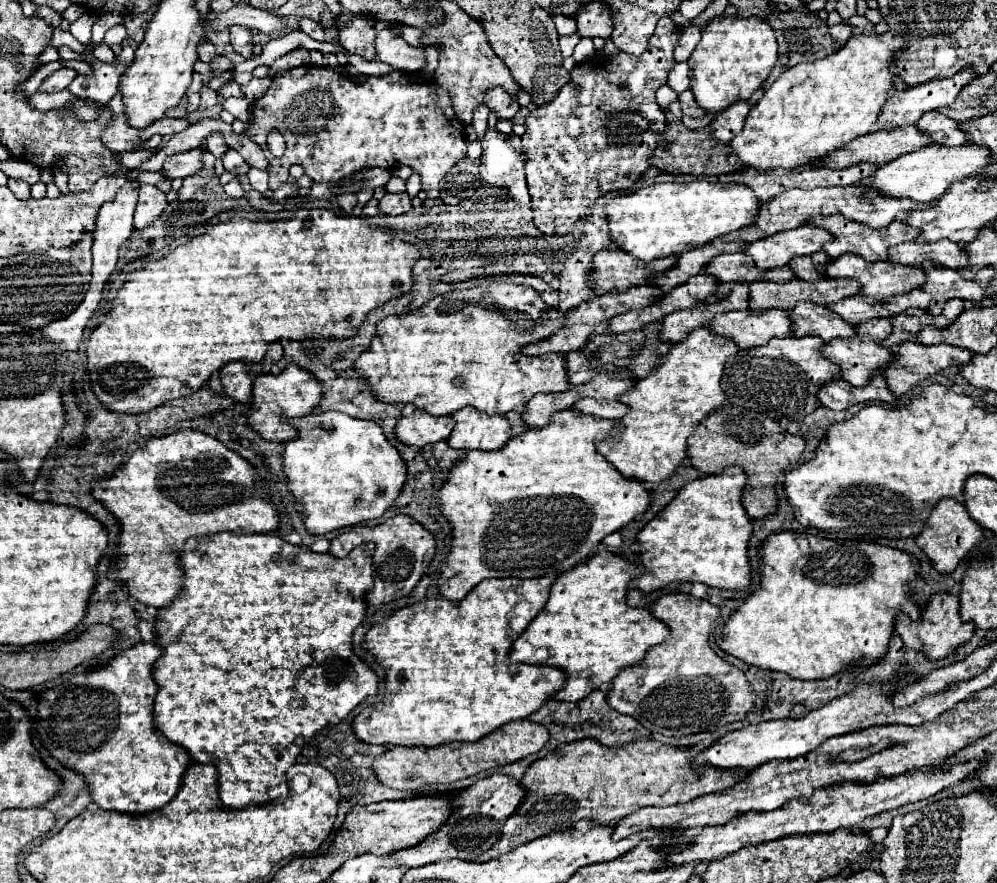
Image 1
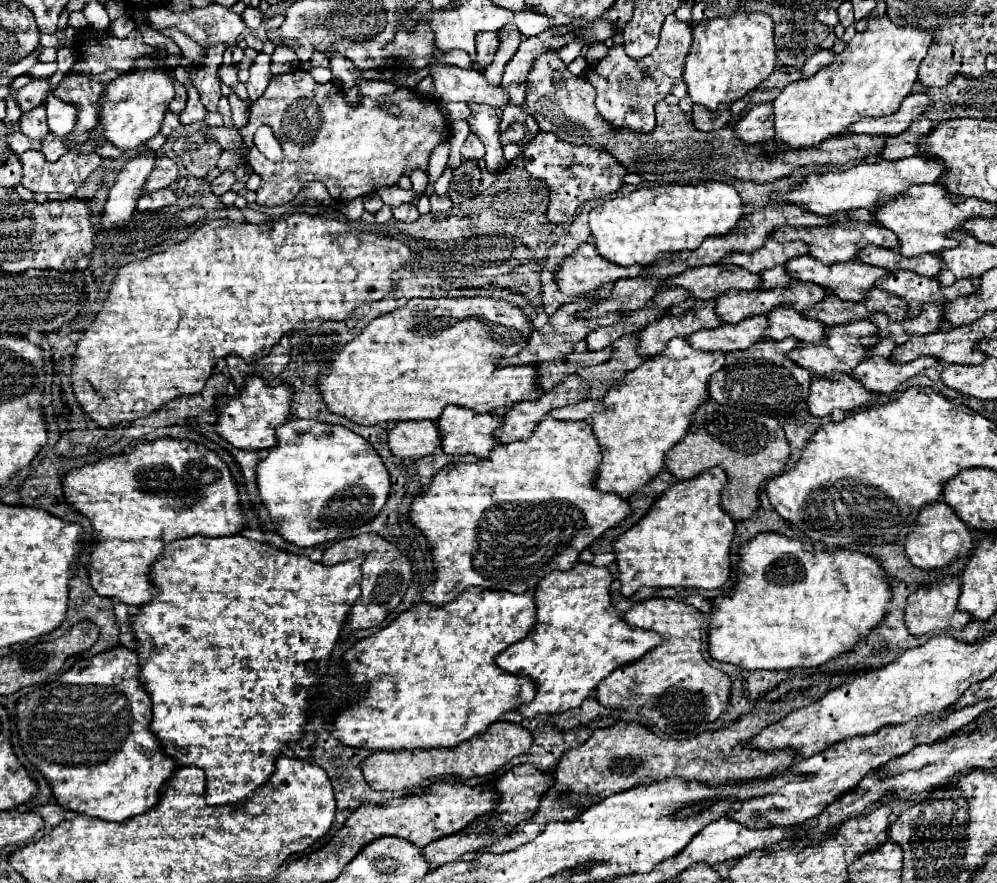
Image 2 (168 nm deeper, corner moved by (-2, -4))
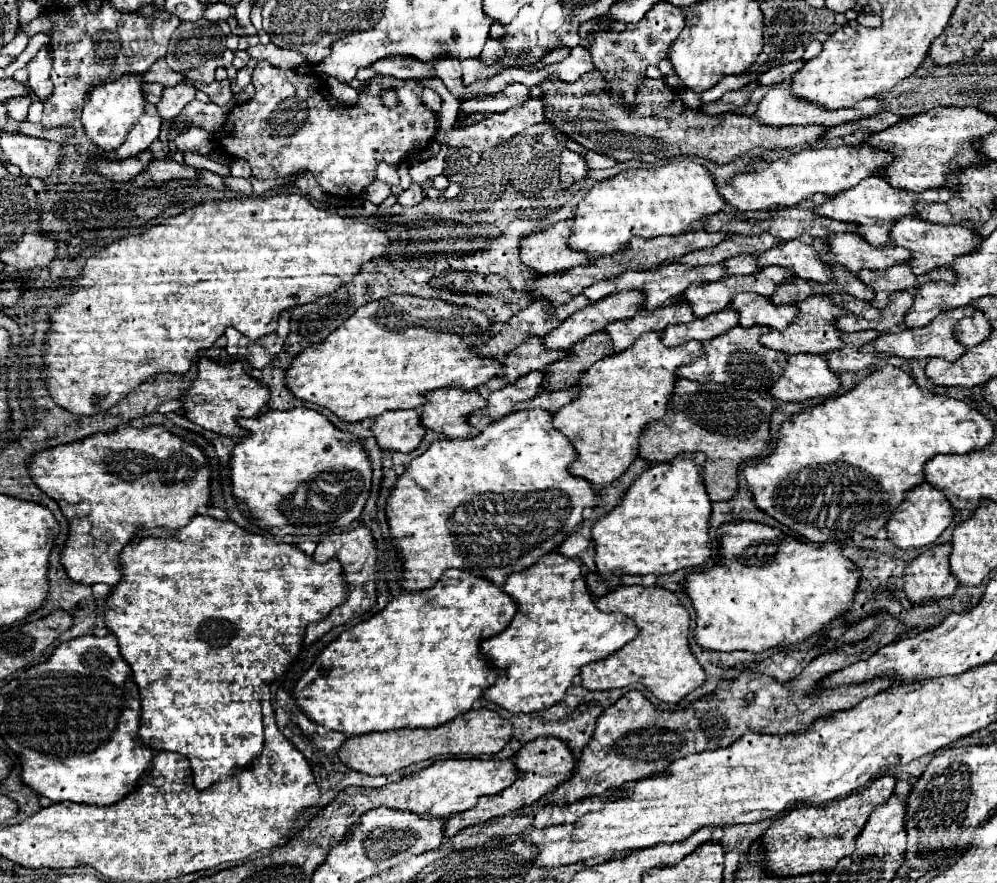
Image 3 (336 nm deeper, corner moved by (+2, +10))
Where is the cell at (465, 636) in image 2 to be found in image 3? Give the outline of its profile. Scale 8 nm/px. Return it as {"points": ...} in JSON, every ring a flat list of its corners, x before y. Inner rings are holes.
{"points":[[450,568,430,590,404,592,372,618,344,630,302,674,292,696,312,722,346,736,396,728,442,726,468,712,472,704,482,698,484,690,496,680,494,670,480,654,480,644,492,634,500,634,510,624,514,614,516,602,492,582,470,576,464,570]]}

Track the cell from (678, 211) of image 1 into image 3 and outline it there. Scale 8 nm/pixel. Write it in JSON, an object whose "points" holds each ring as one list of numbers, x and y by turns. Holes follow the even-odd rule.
{"points":[[674,160,660,168,634,168,634,170,622,170,620,174,596,182,588,194,578,202,576,214,572,218,572,234,568,238,568,246,572,250,582,250,588,254,614,254,616,250,624,250,628,240,632,236,642,238,654,238,662,234,680,234,686,232,686,228,706,216,712,216,720,210,724,210,726,202,720,198,712,174,692,160]]}

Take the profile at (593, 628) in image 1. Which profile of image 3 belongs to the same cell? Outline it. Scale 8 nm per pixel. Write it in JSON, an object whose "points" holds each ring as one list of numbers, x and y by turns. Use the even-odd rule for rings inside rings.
{"points":[[558,552,548,554,548,558,540,558,540,562,536,562,536,566,530,566,528,570,520,570,516,574,510,572,502,586,502,592,516,600,518,612,504,632,480,644,482,656,490,662,492,668,498,670,498,678,488,690,484,690,484,698,514,714,540,712,554,706,564,698,566,688,572,686,582,666,610,656,612,652,634,640,638,634,636,624,630,618,624,618,624,614,606,614,594,606,594,598,590,596,590,590,582,576,582,562,576,558,564,558]]}

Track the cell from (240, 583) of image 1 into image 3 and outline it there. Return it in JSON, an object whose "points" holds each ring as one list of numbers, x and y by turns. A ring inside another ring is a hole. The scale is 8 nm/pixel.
{"points":[[194,516,184,528,170,530,170,528,154,528,146,534,136,534,130,538,130,544,126,550,118,556,118,566,122,570,122,578,118,586,110,590,106,596,106,608,104,608,104,624,108,626,110,634,118,638,120,656,130,664,134,682,140,692,142,702,142,714,140,714,140,730,138,736,142,738,144,746,150,750,170,750,178,752,188,758,194,786,198,790,204,790,220,780,220,776,230,776,240,772,250,760,254,760,264,744,262,734,262,710,260,710,260,686,274,682,282,676,282,672,290,666,290,662,300,654,302,650,302,638,304,630,312,622,320,622,328,616,330,610,340,606,346,600,346,584,344,574,338,560,330,560,326,564,314,562,308,554,298,550,294,544,286,542,274,542,272,538,264,538,260,534,250,534,236,526,232,520,216,520,210,516]]}

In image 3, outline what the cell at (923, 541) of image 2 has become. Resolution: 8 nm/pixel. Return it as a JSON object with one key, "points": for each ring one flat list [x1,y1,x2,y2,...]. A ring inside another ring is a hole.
{"points":[[922,482,920,486,908,490,904,502,892,512,892,518,886,524,886,532,892,544,902,550,922,548,922,546,930,546,950,526,952,518,954,518,954,510,946,500,946,496,940,490,928,486,928,482]]}

